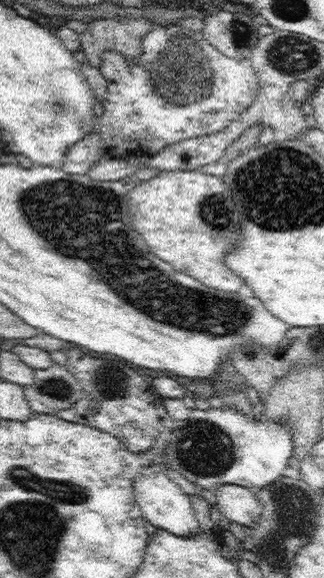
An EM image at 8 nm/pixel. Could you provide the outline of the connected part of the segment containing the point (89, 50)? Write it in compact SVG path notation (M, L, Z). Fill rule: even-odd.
M95 19L85 24L86 30L79 34L81 46L88 63L99 70L101 56L112 50L120 52L132 64L141 60L141 38L154 28L147 19Z

